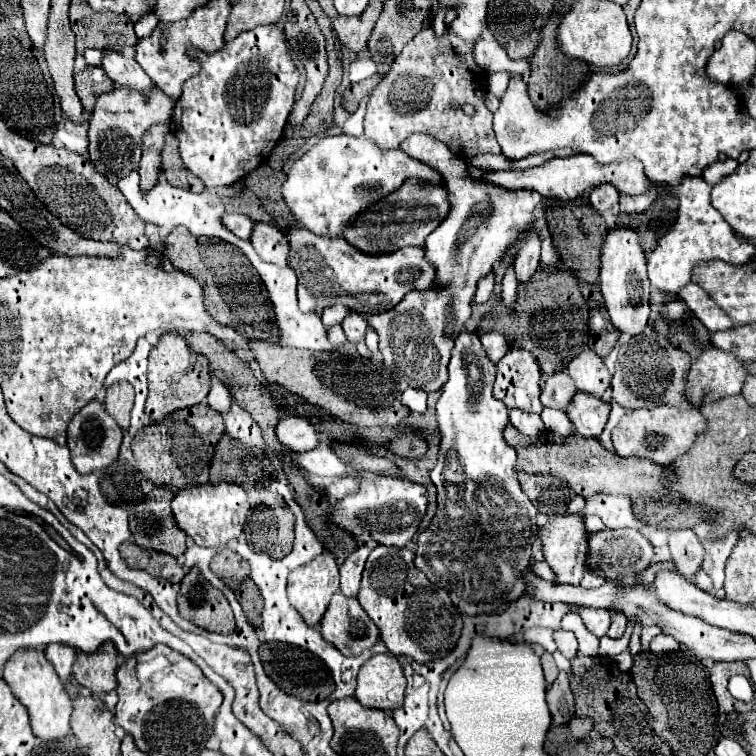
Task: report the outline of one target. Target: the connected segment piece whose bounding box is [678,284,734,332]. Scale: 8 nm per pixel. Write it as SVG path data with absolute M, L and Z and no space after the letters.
M686 284L680 290L678 296L694 312L694 316L700 318L700 322L704 322L704 326L708 326L708 330L712 330L712 332L724 332L724 330L730 330L734 326L730 322L728 314L724 314L724 310L720 306L716 306L708 298L708 294L704 294L704 290L700 290L700 286Z

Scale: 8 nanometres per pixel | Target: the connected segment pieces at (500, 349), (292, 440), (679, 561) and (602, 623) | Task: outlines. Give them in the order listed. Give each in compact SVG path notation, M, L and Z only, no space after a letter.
M490 332L490 334L482 334L480 336L484 348L486 348L486 354L493 363L497 363L509 350L510 346L506 339L502 338L500 334L496 332Z
M282 416L276 424L278 440L294 452L306 452L318 446L318 428L304 416Z
M676 530L670 534L668 548L672 554L672 560L682 576L692 580L696 570L702 564L704 558L704 548L698 540L698 536L692 530Z
M572 606L572 610L582 618L584 626L586 626L596 638L606 636L608 626L610 626L610 614L608 614L608 610L588 608L588 606Z

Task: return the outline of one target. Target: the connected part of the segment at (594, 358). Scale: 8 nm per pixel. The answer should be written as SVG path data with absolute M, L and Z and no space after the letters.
M592 350L578 354L568 364L568 374L580 392L586 392L596 398L602 398L602 394L610 386L610 372L604 360Z

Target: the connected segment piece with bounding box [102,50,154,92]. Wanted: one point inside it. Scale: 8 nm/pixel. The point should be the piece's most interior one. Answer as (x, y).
(124, 70)

